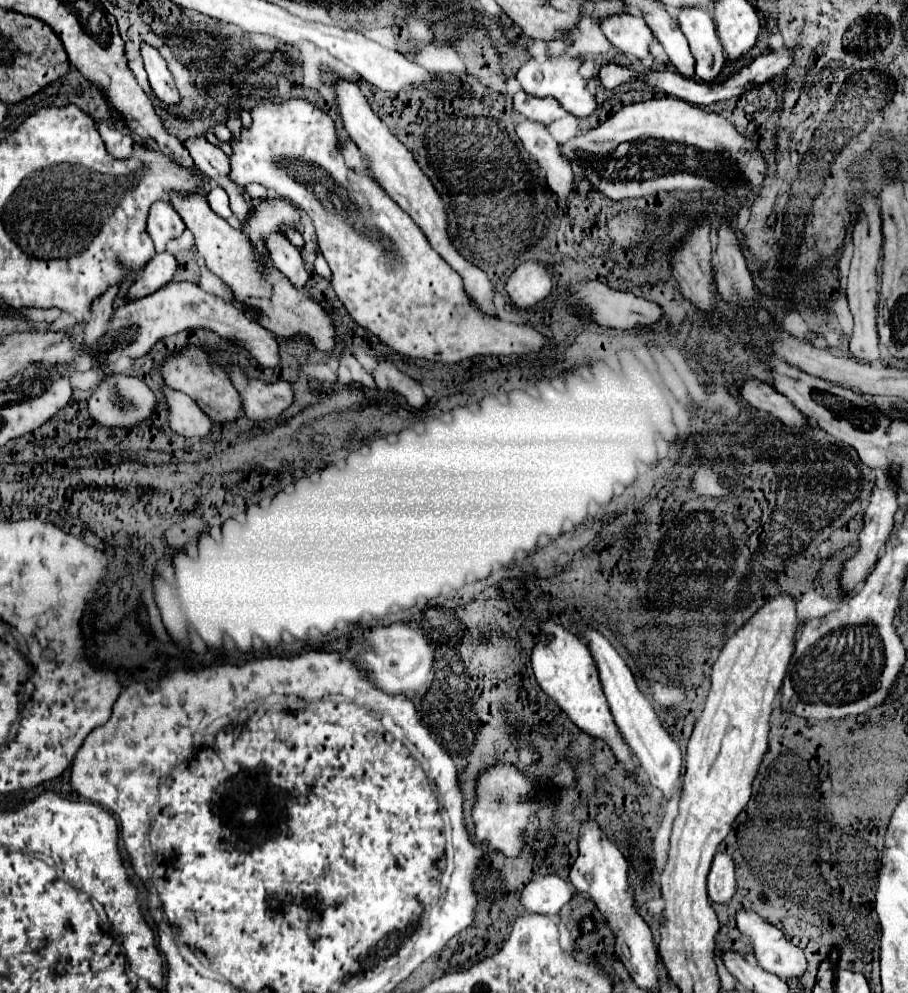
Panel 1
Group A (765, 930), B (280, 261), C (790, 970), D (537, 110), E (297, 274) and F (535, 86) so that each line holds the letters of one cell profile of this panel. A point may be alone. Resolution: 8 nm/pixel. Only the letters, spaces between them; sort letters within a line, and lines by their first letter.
A C
B E
D
F

